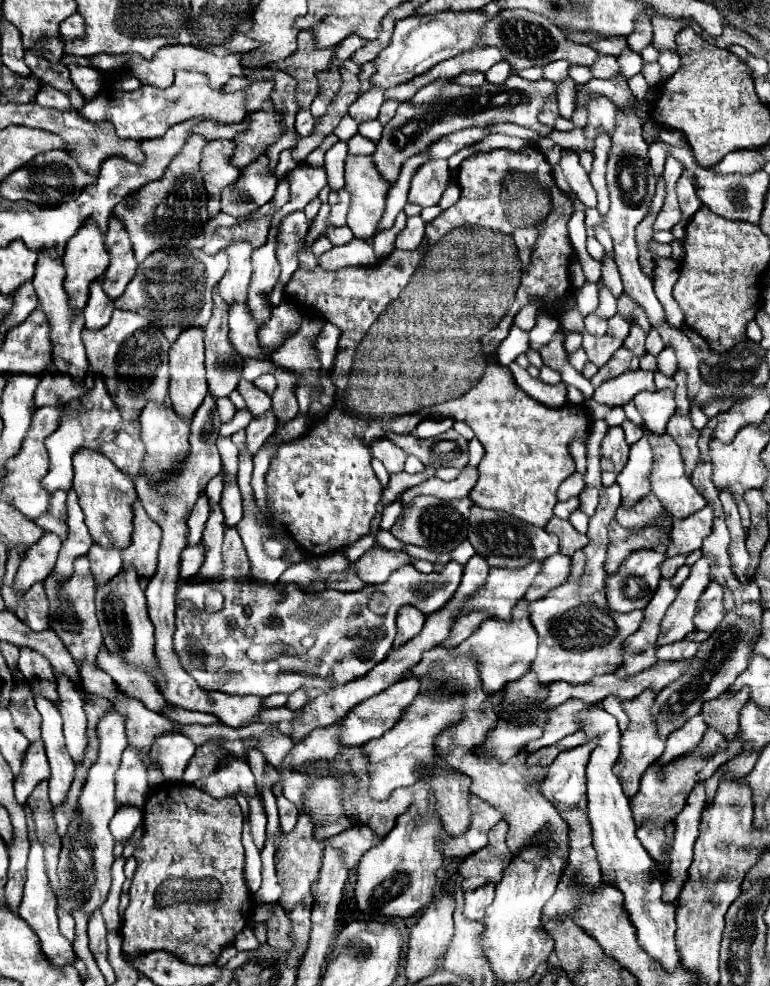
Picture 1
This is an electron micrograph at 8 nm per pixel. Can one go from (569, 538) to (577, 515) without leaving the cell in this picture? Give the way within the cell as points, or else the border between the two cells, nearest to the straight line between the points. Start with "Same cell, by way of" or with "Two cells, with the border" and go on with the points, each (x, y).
Two cells, with the border (568, 519), (570, 521), (570, 524), (572, 524), (572, 526), (574, 526), (574, 528), (579, 533), (585, 534)

